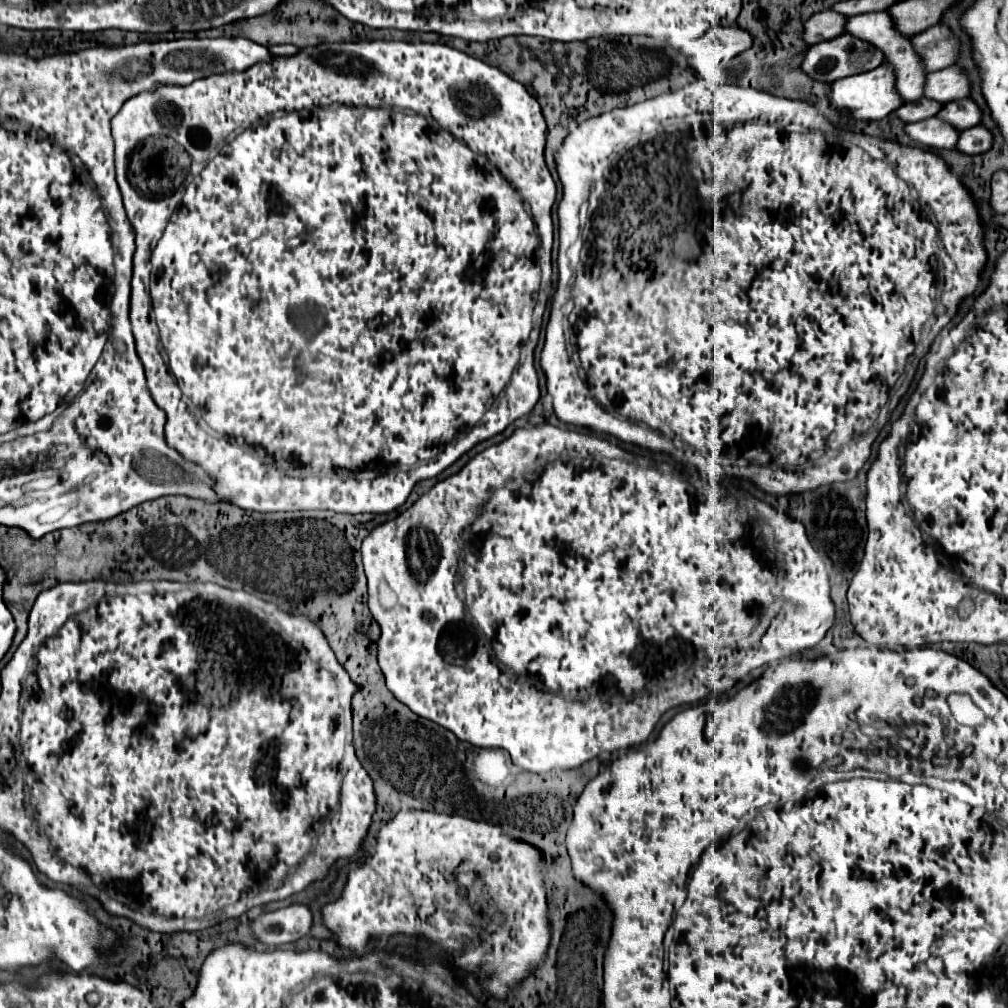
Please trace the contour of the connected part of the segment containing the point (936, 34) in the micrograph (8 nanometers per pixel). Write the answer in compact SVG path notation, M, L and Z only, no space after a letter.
M935 25L913 37L927 71L939 71L955 65L961 55L961 43L947 25Z

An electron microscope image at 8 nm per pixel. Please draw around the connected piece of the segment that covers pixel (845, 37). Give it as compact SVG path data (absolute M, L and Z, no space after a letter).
M843 33L837 39L829 39L829 41L821 41L821 43L811 45L807 55L805 55L805 61L803 61L803 71L817 81L833 83L833 81L843 79L843 77L871 71L871 69L879 67L883 61L885 61L885 57L883 57L883 51L879 47L875 47L869 41L863 41L859 37L853 37L849 33Z

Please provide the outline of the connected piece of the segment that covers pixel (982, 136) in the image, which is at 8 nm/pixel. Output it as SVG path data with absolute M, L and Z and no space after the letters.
M977 125L977 127L971 127L971 129L961 131L959 143L957 143L957 149L963 151L963 153L967 153L967 155L985 153L991 147L993 147L993 135L983 125Z

